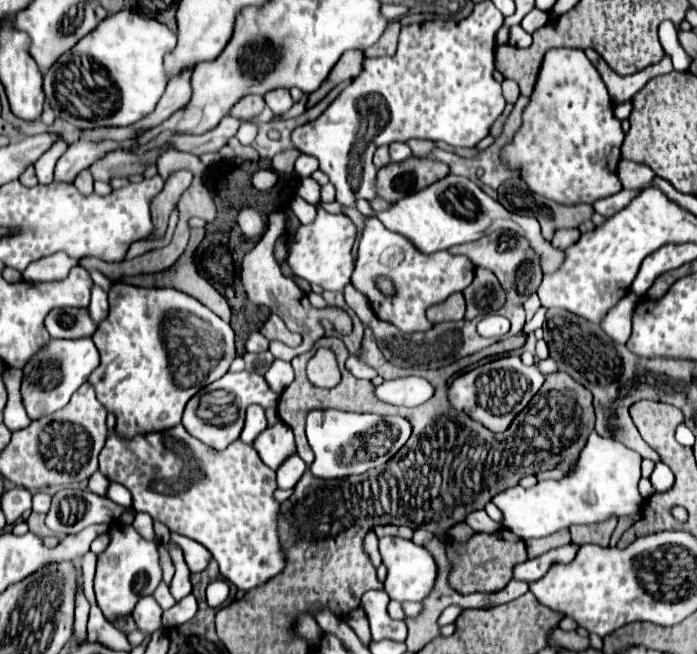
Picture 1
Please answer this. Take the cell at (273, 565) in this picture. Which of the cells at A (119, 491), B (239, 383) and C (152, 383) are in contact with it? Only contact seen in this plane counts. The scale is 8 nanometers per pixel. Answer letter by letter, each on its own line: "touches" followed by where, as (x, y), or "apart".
A: touches (126, 488)
B: touches (204, 442)
C: touches (145, 433)

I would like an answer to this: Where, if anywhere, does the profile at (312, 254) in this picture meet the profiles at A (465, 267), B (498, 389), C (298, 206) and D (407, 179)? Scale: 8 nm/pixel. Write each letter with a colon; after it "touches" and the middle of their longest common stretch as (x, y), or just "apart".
A: touches (354, 266)
B: apart
C: touches (313, 220)
D: apart

